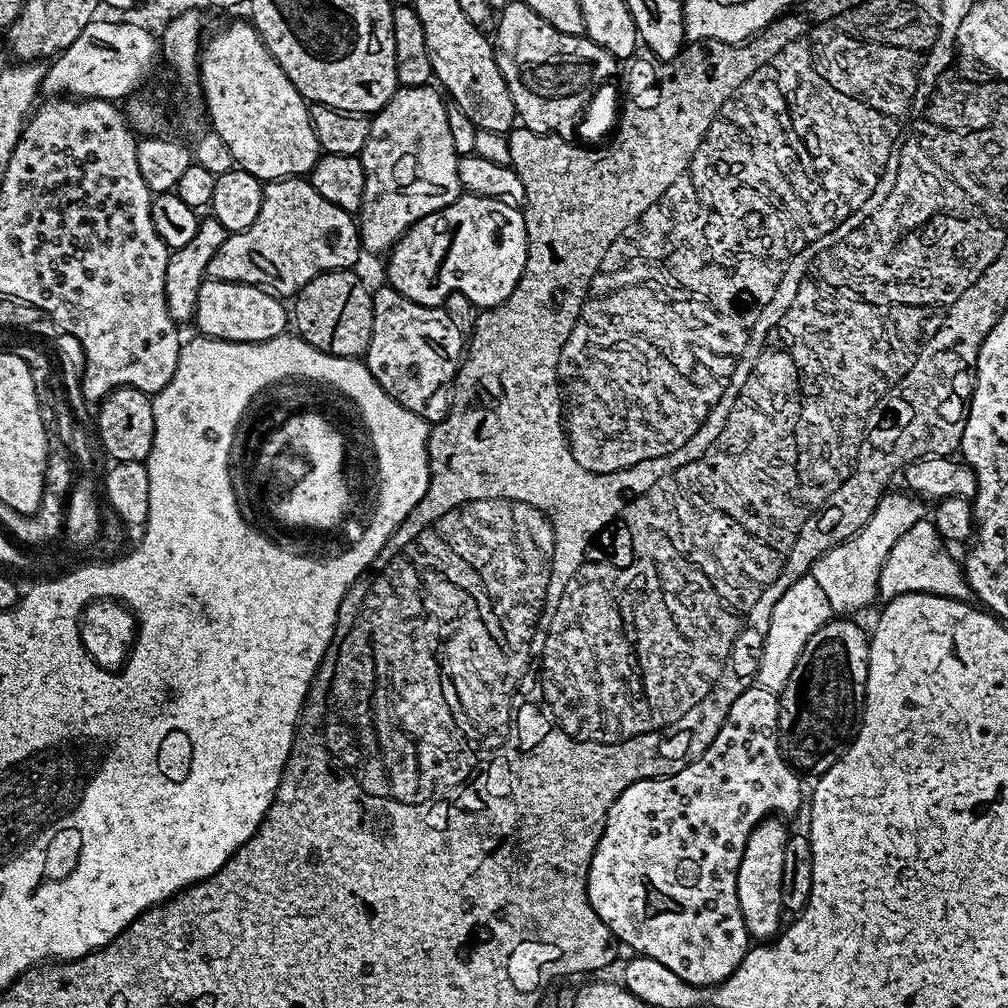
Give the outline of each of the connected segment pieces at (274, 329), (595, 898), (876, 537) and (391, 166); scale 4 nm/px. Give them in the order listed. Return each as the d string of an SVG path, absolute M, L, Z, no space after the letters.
M205 279L198 290L194 325L196 332L211 340L229 340L235 344L261 344L275 336L285 335L290 324L290 312L285 301L258 284L237 284Z
M748 687L730 706L726 722L722 730L718 730L718 738L714 738L714 742L695 762L672 776L657 776L655 780L634 782L612 803L604 823L604 833L596 843L592 865L588 867L588 900L594 906L598 918L602 918L606 926L610 926L613 937L621 945L629 944L633 948L631 950L633 953L654 958L654 962L662 962L666 970L674 970L674 974L678 974L691 984L705 986L720 984L742 962L742 958L750 947L750 937L744 925L742 910L738 906L738 886L736 885L738 866L742 862L742 850L746 850L746 842L760 820L765 819L769 814L779 814L781 817L788 818L791 812L796 812L800 808L801 777L793 771L784 753L780 751L779 709L780 702L773 689Z
M885 494L878 502L874 514L868 519L866 526L862 526L858 535L834 546L826 554L822 554L822 558L816 560L810 574L818 582L818 586L822 586L822 594L826 594L833 613L856 614L852 612L866 607L872 599L877 599L879 576L890 550L894 550L894 546L902 538L902 534L910 530L910 526L925 519L923 499L913 498L908 494L892 495Z
M427 84L413 88L397 87L390 102L386 102L383 110L371 117L366 146L359 157L364 167L364 201L360 204L358 227L365 253L387 253L399 242L401 234L408 231L411 224L426 218L426 214L434 214L450 206L462 194L458 182L460 157L456 155L454 137L450 135L448 104L435 87Z

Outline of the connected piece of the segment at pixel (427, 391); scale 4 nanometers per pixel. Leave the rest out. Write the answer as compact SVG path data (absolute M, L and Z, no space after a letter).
M391 286L372 292L372 337L366 353L370 374L394 398L429 425L446 418L449 397L445 389L456 378L466 352L466 336L443 307L422 306Z

